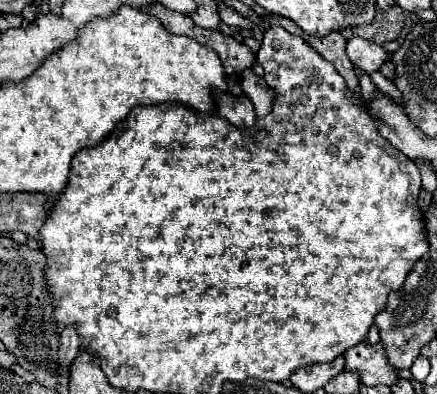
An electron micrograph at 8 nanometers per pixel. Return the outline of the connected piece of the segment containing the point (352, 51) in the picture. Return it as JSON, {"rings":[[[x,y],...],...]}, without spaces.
{"rings":[[[352,37],[352,39],[348,39],[348,43],[346,43],[346,53],[348,53],[348,59],[350,59],[356,67],[364,69],[366,73],[378,71],[380,65],[388,59],[388,53],[386,53],[380,45],[372,43],[372,41],[368,41],[368,39],[362,39],[362,37]]]}

